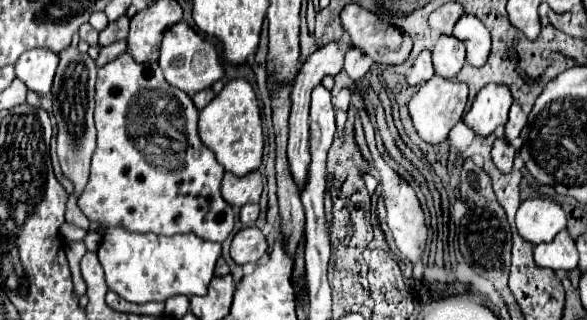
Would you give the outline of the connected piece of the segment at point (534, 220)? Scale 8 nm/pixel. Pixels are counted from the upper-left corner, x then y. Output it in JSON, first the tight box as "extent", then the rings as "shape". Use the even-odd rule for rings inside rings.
{"extent":[517,198,567,244],"shape":[[[543,198],[523,200],[517,210],[517,230],[521,238],[531,244],[551,242],[567,224],[565,212],[559,204]]]}

